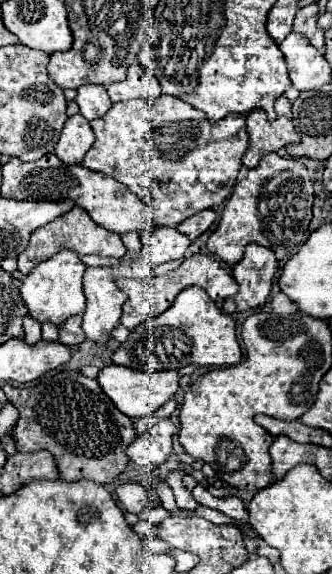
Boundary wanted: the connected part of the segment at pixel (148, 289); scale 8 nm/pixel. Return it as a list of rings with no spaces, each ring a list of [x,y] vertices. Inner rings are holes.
[[[192,255],[178,269],[174,269],[174,271],[162,275],[162,277],[118,279],[116,285],[118,285],[120,291],[124,291],[128,295],[128,301],[126,301],[124,309],[122,309],[122,319],[120,319],[120,323],[126,329],[134,329],[142,321],[164,313],[172,305],[172,301],[176,299],[176,295],[182,289],[192,287],[192,285],[196,285],[196,287],[210,287],[210,299],[216,301],[216,303],[222,303],[222,301],[226,301],[226,299],[230,299],[230,297],[234,297],[238,293],[236,279],[228,273],[228,269],[218,259],[214,259],[210,255]]]

